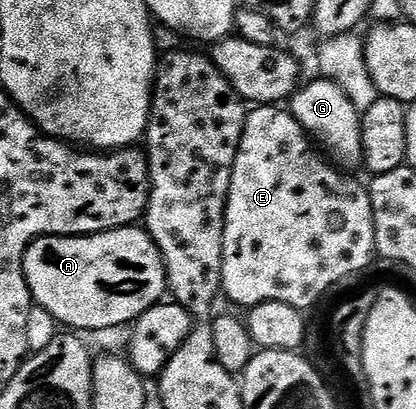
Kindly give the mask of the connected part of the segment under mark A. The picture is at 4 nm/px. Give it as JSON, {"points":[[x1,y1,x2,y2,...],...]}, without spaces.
{"points":[[140,226,99,232,93,236,38,236,24,251,24,280,28,283,28,288,32,292,33,301,39,307,49,312,63,327,65,324,68,327,65,329,79,330,81,333,100,332,103,328,120,328,123,324,125,326,131,325,146,310,150,310,165,299,164,291,167,290,168,284,170,284,170,278,164,269,164,259,158,250,158,246,152,241,152,237,148,235,147,231]]}

